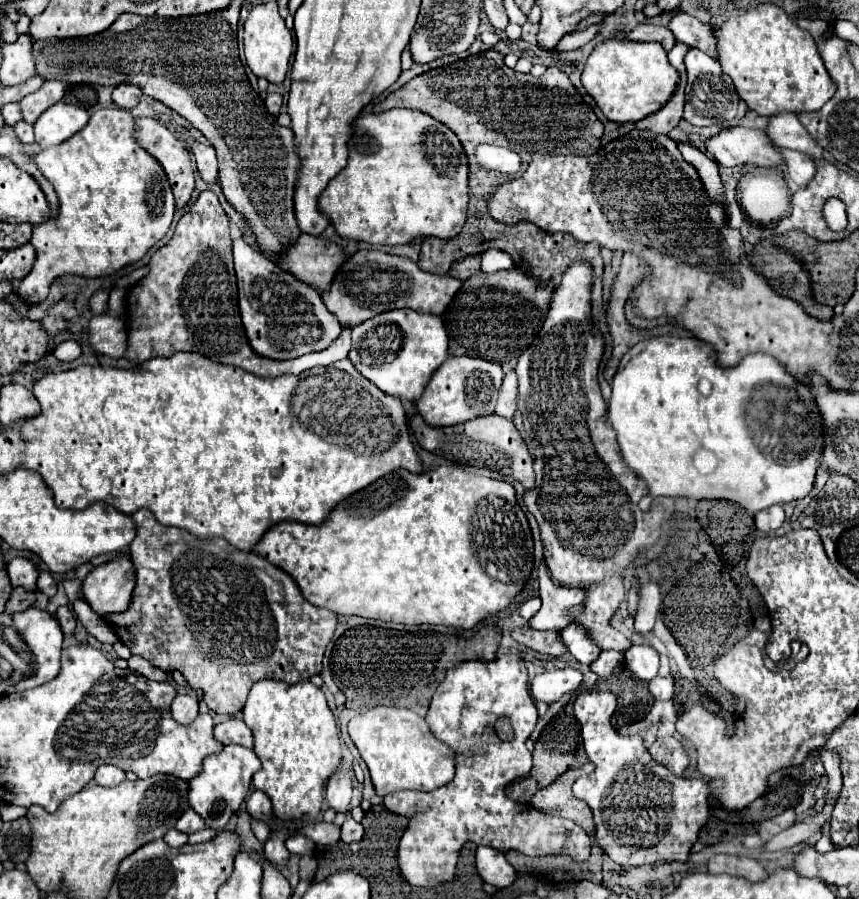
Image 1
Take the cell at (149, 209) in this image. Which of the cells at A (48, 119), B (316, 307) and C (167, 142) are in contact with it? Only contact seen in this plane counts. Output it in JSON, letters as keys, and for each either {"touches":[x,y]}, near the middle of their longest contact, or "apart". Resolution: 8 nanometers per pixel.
{"A":{"touches":[71,137]},"B":"apart","C":{"touches":[156,161]}}

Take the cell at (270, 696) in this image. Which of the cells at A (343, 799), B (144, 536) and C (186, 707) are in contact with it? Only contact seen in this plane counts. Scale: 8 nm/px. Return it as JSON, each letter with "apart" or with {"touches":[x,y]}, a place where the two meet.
{"A":{"touches":[327,779]},"B":{"touches":[274,679]},"C":"apart"}

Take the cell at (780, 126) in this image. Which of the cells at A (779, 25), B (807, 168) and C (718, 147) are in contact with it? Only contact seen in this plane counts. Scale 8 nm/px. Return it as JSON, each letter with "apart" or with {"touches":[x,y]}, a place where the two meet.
{"A":{"touches":[785,112]},"B":{"touches":[798,151]},"C":{"touches":[770,139]}}

